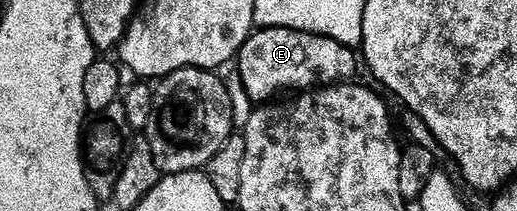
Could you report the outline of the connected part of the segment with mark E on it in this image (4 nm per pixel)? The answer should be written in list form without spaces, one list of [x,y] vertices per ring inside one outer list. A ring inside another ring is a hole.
[[[267,26],[254,29],[235,59],[235,70],[254,104],[269,104],[284,90],[312,92],[326,86],[348,83],[357,74],[359,54],[354,47],[339,44],[322,34]]]

